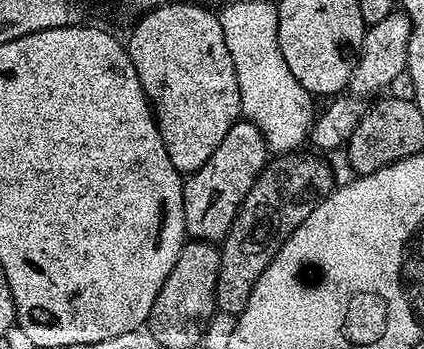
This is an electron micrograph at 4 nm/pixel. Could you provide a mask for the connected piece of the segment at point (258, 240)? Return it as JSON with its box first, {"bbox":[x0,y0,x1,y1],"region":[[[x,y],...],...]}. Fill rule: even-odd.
{"bbox":[216,152,333,316],"region":[[[284,152],[269,161],[258,176],[256,183],[250,188],[246,200],[240,205],[238,216],[232,227],[229,228],[228,234],[222,239],[220,275],[216,281],[216,308],[221,314],[238,316],[244,311],[246,304],[250,304],[250,292],[254,292],[254,284],[258,284],[258,276],[262,276],[262,272],[266,272],[272,257],[280,251],[282,235],[289,227],[299,223],[301,218],[305,218],[316,207],[322,194],[320,189],[324,189],[324,192],[333,189],[332,170],[320,159],[323,157],[316,152],[311,152],[312,154],[300,153],[304,152]]]}

